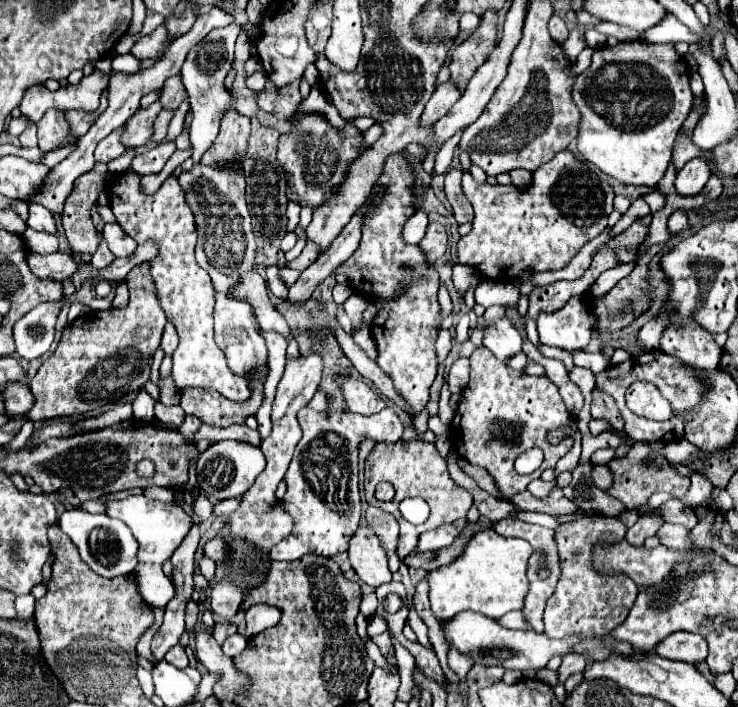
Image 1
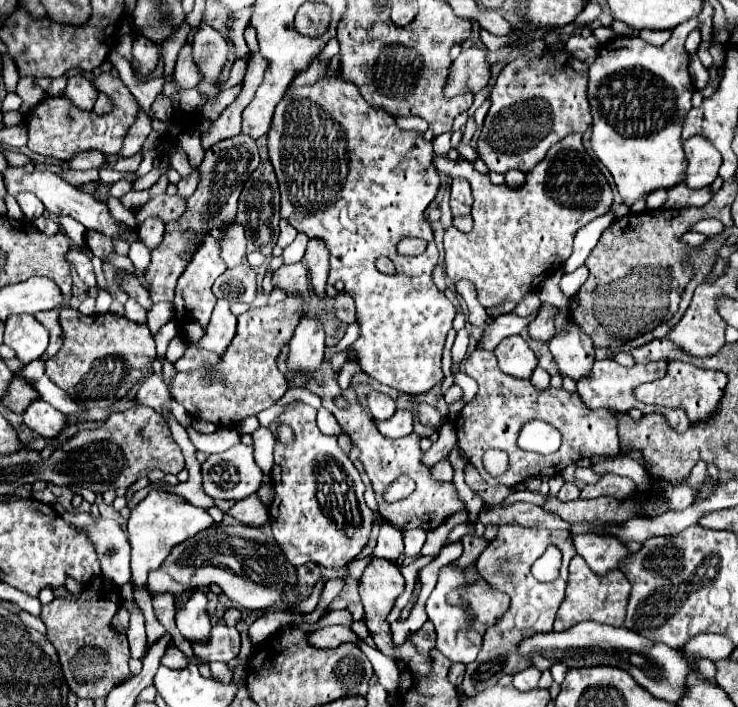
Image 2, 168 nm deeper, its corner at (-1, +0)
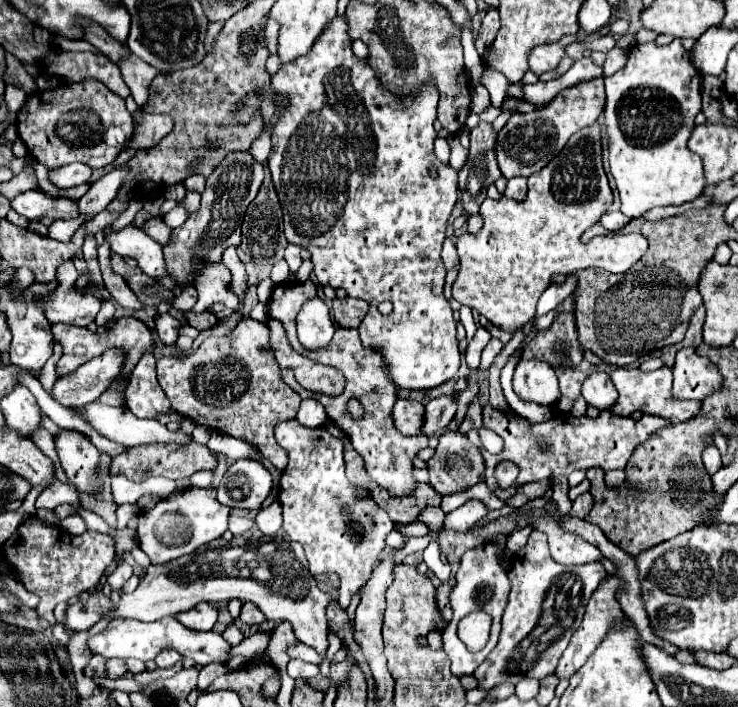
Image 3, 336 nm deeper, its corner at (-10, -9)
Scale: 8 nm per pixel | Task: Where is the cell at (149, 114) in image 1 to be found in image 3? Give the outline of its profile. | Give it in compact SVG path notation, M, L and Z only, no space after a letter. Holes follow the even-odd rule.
M98 81L86 83L62 83L54 89L36 91L28 95L26 103L18 111L18 135L26 143L32 157L56 169L74 161L80 161L92 169L102 169L118 157L128 143L134 123L126 105L118 95L106 91Z

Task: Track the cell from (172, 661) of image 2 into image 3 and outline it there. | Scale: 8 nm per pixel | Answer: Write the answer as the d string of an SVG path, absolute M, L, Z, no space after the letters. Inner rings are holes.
M162 649L158 653L158 657L154 659L154 663L156 663L156 667L172 667L178 659L180 659L178 651L174 651L174 649Z

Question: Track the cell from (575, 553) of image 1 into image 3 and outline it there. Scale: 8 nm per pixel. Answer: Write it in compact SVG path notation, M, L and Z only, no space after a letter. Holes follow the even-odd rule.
M608 577L608 579L604 579L604 581L600 583L598 591L594 591L594 595L592 595L592 599L590 599L590 603L588 603L588 607L586 607L586 615L584 615L582 625L580 625L578 631L572 635L568 649L562 653L562 659L560 659L558 665L556 665L556 671L554 671L554 673L556 673L558 679L568 679L568 677L572 677L572 675L586 663L586 659L594 653L594 649L598 647L598 643L602 643L602 639L604 639L606 633L610 631L612 623L624 619L624 613L622 613L622 609L618 607L618 601L616 601L616 591L618 591L618 589L622 589L622 581L620 581L618 577Z

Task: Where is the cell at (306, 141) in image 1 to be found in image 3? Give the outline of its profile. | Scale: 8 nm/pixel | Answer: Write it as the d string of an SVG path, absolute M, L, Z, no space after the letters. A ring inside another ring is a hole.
M336 15L320 33L320 37L316 39L316 43L312 45L312 49L282 65L282 69L278 73L272 75L268 85L256 87L250 93L244 95L240 109L234 113L234 119L238 125L248 125L254 117L254 113L260 113L264 125L270 125L270 139L272 139L272 151L268 157L268 167L272 173L272 183L274 189L278 193L282 211L284 211L284 235L288 239L288 243L300 245L302 249L310 251L312 263L314 263L314 273L320 281L320 285L330 285L332 289L342 287L346 289L346 293L350 297L358 297L364 299L370 305L368 315L364 317L364 321L360 323L358 331L360 331L360 339L366 345L374 345L382 351L386 365L388 365L388 373L392 377L392 381L400 387L400 389L432 389L438 387L446 381L450 381L458 367L460 367L460 349L458 349L458 337L456 337L456 321L452 315L452 307L444 297L444 279L446 279L446 267L442 263L440 251L442 251L442 241L446 237L446 223L448 217L452 213L452 207L456 203L456 191L458 191L458 173L448 165L438 161L438 157L434 155L434 139L436 139L436 131L434 131L434 121L436 121L436 105L438 105L438 87L434 81L422 83L416 89L404 93L400 89L390 89L386 87L376 71L368 65L366 59L358 59L352 53L352 39L348 35L348 21L346 15ZM272 91L286 91L290 97L290 107L286 109L284 115L280 115L278 119L272 119L276 107L272 103ZM436 167L438 169L438 177L432 179L428 175L428 169ZM382 301L390 301L394 305L394 311L390 315L382 315L378 311L378 303Z

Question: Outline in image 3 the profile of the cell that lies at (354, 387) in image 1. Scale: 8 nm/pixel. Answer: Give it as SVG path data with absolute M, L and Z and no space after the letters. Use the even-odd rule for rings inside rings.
M398 399L394 405L394 423L402 435L420 435L424 425L424 403L414 399Z

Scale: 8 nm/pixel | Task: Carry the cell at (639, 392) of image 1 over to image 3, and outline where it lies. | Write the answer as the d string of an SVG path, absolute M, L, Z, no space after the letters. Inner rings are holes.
M684 347L676 355L676 365L674 365L674 397L676 399L698 399L704 401L710 393L720 391L722 387L722 377L718 367L694 353L692 347Z

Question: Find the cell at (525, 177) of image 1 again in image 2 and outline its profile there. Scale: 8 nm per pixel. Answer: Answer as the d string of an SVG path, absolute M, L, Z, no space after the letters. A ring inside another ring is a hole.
M509 170L505 172L505 184L511 186L511 188L517 188L517 186L523 186L525 182L525 174L521 170Z

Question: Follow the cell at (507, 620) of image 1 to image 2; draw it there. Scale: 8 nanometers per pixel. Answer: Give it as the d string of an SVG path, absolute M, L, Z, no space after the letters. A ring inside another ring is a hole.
M451 566L441 568L439 572L439 580L435 590L431 592L431 596L427 598L427 616L429 620L435 624L437 630L437 650L447 656L451 662L461 662L461 664L471 664L477 658L477 652L481 648L481 638L485 634L485 630L489 626L493 626L509 608L509 596L505 592L499 590L491 590L487 586L485 580L477 582L477 586L473 586L473 590L469 590L469 606L461 608L461 606L451 606L445 602L445 594L449 590L453 590L453 586L461 584L463 572L461 570L453 570Z

